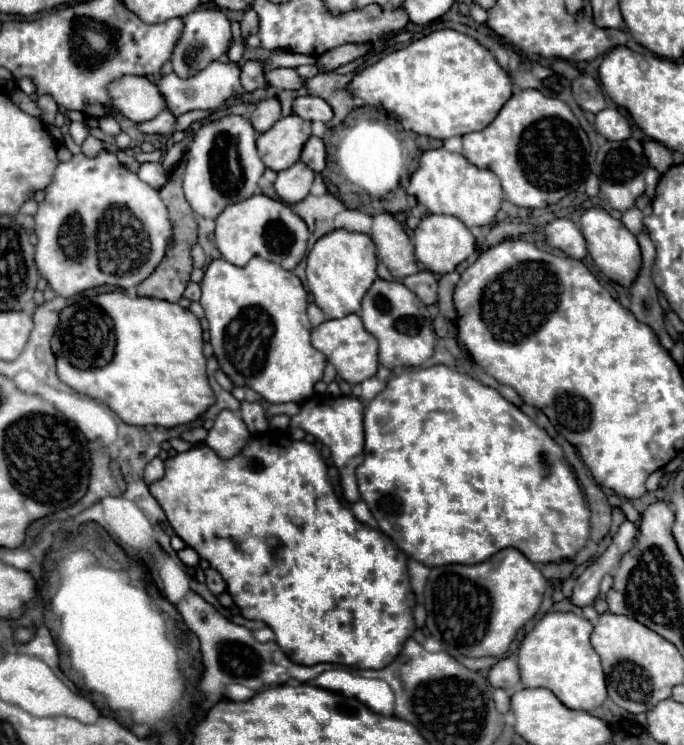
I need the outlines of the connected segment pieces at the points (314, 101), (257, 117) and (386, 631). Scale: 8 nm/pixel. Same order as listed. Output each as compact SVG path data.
M299 96L293 102L293 114L309 120L309 122L329 122L333 118L331 106L317 96Z
M265 98L265 100L261 100L257 106L255 106L255 110L251 112L251 124L253 124L253 128L259 132L259 134L263 134L263 132L267 132L277 120L281 118L281 106L279 106L279 100L277 98Z
M267 432L267 434L261 434L257 438L251 438L251 442L245 446L245 450L231 460L221 460L215 452L211 452L211 448L197 446L197 448L191 448L187 452L177 454L175 458L165 460L165 476L161 480L153 482L149 486L149 490L155 496L155 500L159 502L159 506L163 508L175 534L181 536L187 546L195 548L199 552L199 556L205 558L213 566L213 569L225 578L227 592L233 596L233 602L239 606L239 610L243 610L241 614L249 620L265 622L275 632L275 642L279 644L279 648L283 648L283 652L289 656L291 662L303 664L303 666L315 666L321 662L331 662L331 664L343 664L343 666L357 668L357 670L379 670L379 668L389 666L399 656L403 644L413 636L413 632L415 632L413 610L419 604L419 600L417 600L417 594L413 594L409 574L407 574L409 558L397 548L391 550L391 546L387 544L387 536L383 532L377 532L361 522L357 524L353 512L337 500L328 478L328 467L323 462L321 452L313 444L303 442L303 446L301 446L297 440L283 436L283 432Z

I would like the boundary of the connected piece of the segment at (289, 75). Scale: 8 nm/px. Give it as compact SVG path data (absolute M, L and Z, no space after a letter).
M273 68L265 72L265 80L269 86L277 88L277 90L297 90L301 88L305 82L297 76L297 72L293 68Z

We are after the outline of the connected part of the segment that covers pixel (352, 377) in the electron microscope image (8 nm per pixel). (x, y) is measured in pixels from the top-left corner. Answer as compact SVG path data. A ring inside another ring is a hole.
M349 314L341 320L327 320L313 328L311 332L311 344L327 356L327 360L335 366L337 376L341 376L351 386L361 384L377 374L379 358L377 358L377 340L363 328L363 322L357 314Z

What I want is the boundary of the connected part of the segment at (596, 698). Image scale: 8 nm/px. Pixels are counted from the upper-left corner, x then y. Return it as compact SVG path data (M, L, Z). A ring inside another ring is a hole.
M549 612L525 636L519 648L519 670L525 688L547 688L567 708L591 712L607 700L607 684L597 652L591 648L593 624L573 612Z

